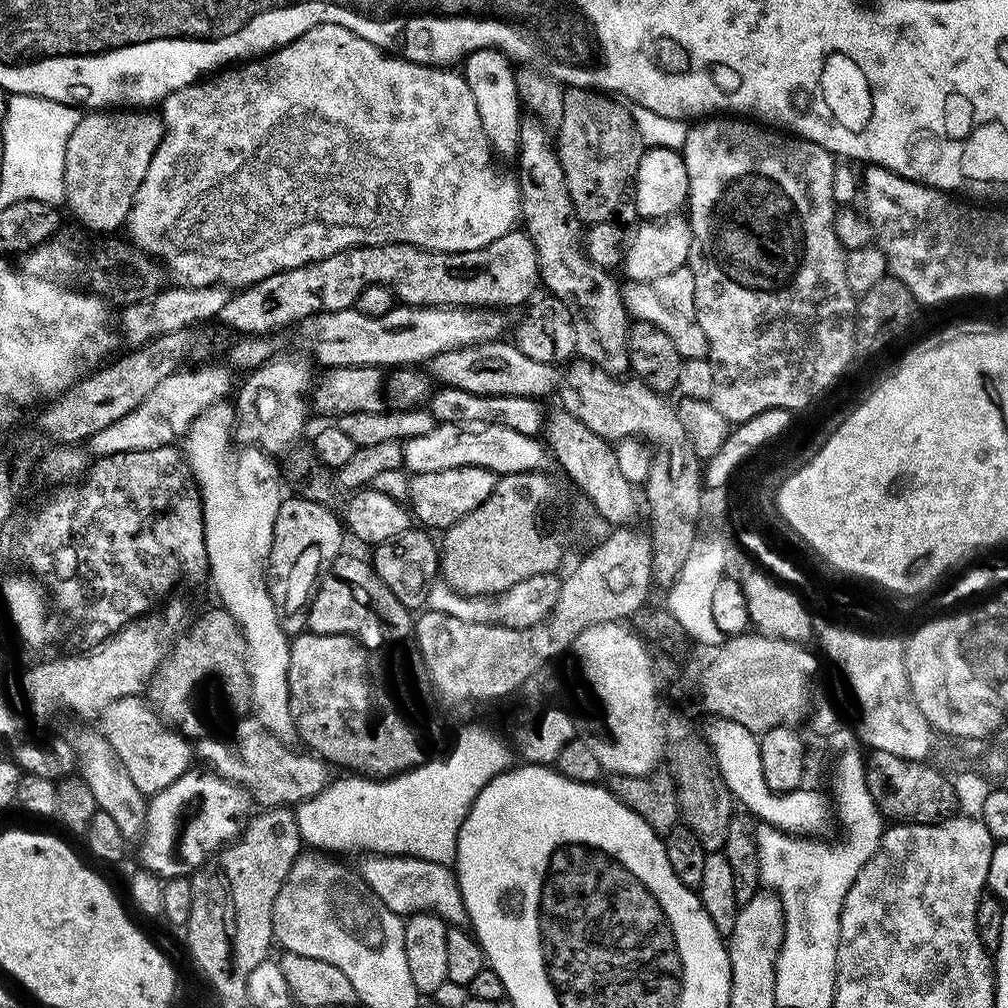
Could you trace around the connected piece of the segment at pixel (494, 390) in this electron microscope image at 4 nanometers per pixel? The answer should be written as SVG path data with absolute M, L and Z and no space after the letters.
M501 338L483 344L467 345L465 348L446 350L430 361L430 375L437 385L466 390L483 396L531 396L545 398L557 391L562 372L555 364L534 362L526 358L515 343Z

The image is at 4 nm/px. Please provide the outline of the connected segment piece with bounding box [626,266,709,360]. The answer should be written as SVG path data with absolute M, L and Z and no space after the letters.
M685 266L666 274L655 282L632 282L626 288L626 305L629 313L636 320L645 320L651 324L663 326L666 334L678 346L685 360L702 359L709 355L708 339L702 326L696 323L696 307L694 306L694 274Z

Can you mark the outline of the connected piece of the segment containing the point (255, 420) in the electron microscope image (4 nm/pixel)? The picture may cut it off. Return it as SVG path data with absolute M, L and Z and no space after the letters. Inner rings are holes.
M280 354L260 368L252 369L243 378L244 385L241 386L240 393L238 388L236 400L234 399L234 407L238 413L234 425L235 439L244 446L259 446L269 454L291 453L301 443L300 435L308 424L311 366L296 356ZM260 412L264 412L264 420L260 417Z

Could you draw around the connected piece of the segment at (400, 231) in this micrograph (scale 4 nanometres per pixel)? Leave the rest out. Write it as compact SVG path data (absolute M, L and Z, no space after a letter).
M320 24L316 28L310 29L306 34L299 36L294 42L290 42L285 48L277 48L275 52L263 58L253 59L243 66L229 67L211 78L201 79L199 82L190 85L189 88L183 88L167 96L162 102L162 117L165 125L164 135L159 143L155 145L146 174L138 186L136 195L132 197L132 208L128 212L126 221L129 236L127 239L140 252L148 253L149 256L159 261L163 267L165 264L172 271L172 276L176 279L173 281L177 285L190 288L223 286L229 290L239 290L248 287L250 284L258 283L262 278L270 278L270 274L278 274L282 270L297 268L303 264L326 258L330 254L338 254L342 250L357 248L363 244L413 244L431 252L465 252L466 250L478 250L482 246L490 246L490 242L494 242L508 232L513 231L521 219L520 186L517 184L515 175L506 176L500 169L496 168L495 162L492 161L494 149L488 141L486 130L482 126L482 118L478 116L478 102L474 102L474 94L463 74L456 70L449 70L444 66L416 64L410 58L401 58L399 55L385 52L383 48L376 48L371 39L364 37L363 40L362 37L363 35L360 32L351 32L337 24Z

